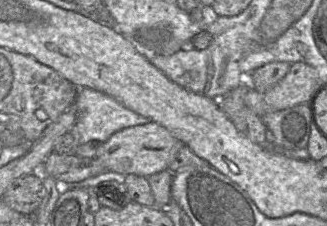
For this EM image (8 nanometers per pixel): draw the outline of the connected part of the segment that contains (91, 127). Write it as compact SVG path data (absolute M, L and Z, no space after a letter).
M78 88L73 108L77 116L71 131L75 147L90 141L103 143L120 130L152 122L113 97L90 88Z

